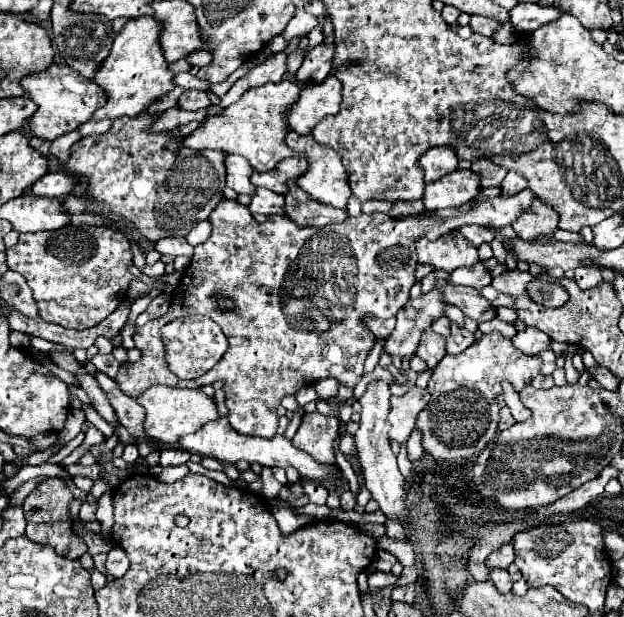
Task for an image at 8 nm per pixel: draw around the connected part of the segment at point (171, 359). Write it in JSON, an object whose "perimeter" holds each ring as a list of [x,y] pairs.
{"perimeter":[[[188,315],[166,324],[161,329],[160,337],[164,341],[166,363],[170,371],[180,379],[198,379],[206,371],[210,371],[228,349],[228,341],[222,329],[214,321],[210,321],[210,317],[202,315]]]}

